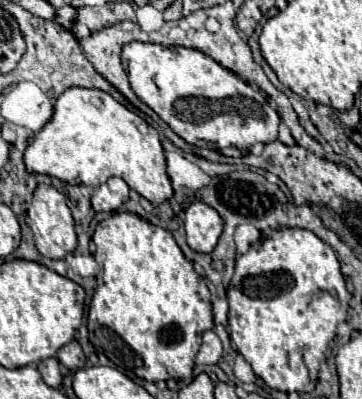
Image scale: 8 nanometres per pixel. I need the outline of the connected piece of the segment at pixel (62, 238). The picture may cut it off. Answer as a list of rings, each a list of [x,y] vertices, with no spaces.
[[[38,185],[34,191],[34,199],[26,212],[26,221],[34,233],[36,249],[48,257],[48,259],[64,259],[68,253],[72,253],[78,245],[76,231],[74,231],[74,219],[66,205],[66,197],[56,191],[50,185]]]

